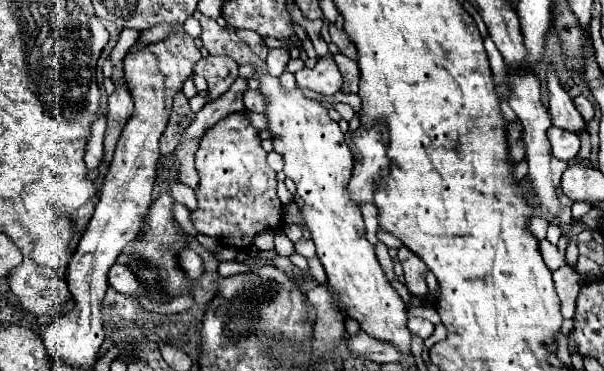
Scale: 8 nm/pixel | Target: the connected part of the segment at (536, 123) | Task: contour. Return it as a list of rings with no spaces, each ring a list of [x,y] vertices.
[[[523,76],[523,80],[515,80],[515,96],[511,96],[509,106],[515,110],[521,126],[523,126],[525,162],[527,162],[527,170],[529,170],[527,178],[531,182],[533,196],[537,198],[539,208],[543,208],[555,220],[559,220],[561,204],[559,204],[559,196],[557,196],[555,190],[559,188],[561,174],[563,174],[563,168],[567,168],[567,162],[561,162],[551,154],[551,144],[547,140],[547,130],[553,126],[553,122],[551,122],[551,114],[549,114],[547,106],[543,106],[543,102],[539,100],[539,78],[537,76]]]

